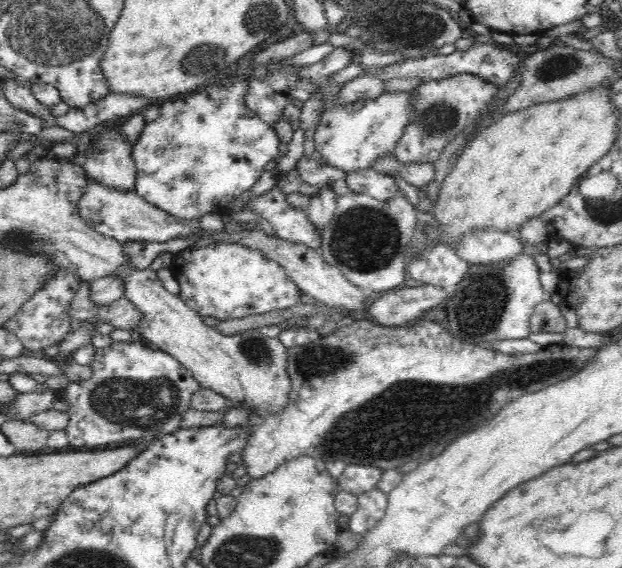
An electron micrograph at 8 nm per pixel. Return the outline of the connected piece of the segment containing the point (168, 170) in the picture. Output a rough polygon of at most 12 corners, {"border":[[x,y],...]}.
{"border":[[242,79],[167,101],[131,155],[135,191],[226,216],[279,154]]}

